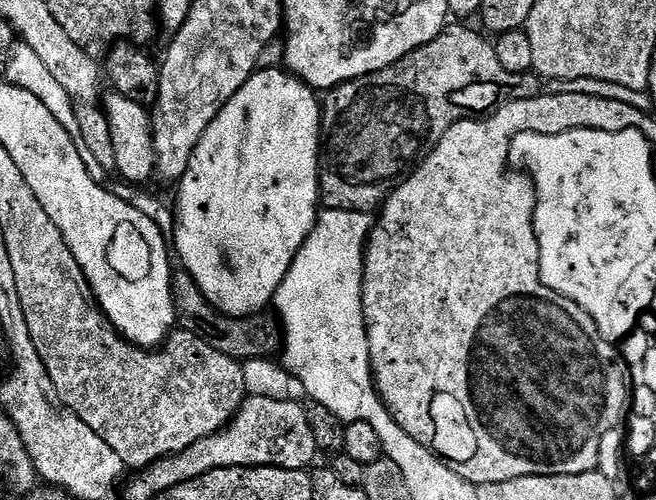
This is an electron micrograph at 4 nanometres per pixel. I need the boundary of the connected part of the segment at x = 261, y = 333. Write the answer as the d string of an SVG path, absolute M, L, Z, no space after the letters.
M183 266L173 267L172 297L179 331L194 334L194 338L202 338L206 346L214 346L214 350L226 354L234 361L263 360L275 357L281 351L282 329L275 315L227 316L222 314L209 302L206 294L202 294L198 282L194 282L194 274L190 274L190 270L186 270Z

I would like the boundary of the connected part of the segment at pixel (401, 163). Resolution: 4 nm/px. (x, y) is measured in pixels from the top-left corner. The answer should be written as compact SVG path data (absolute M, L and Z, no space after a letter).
M456 22L456 25L454 24L445 27L440 36L434 38L434 42L426 42L426 46L422 46L418 50L406 54L406 58L394 62L394 66L386 66L386 70L378 70L369 76L354 78L350 82L339 84L325 95L328 97L323 97L320 110L320 203L324 208L354 210L355 212L367 212L369 214L375 213L403 180L407 180L409 176L415 174L422 161L436 149L438 142L442 142L442 138L446 134L446 130L450 130L450 126L454 126L463 120L486 120L489 116L493 116L502 106L506 106L510 102L529 100L541 95L542 80L535 72L510 74L502 67L502 62L498 62L496 45L487 35L484 35L485 37L479 36L474 29L463 28L460 25L463 23L460 22Z

